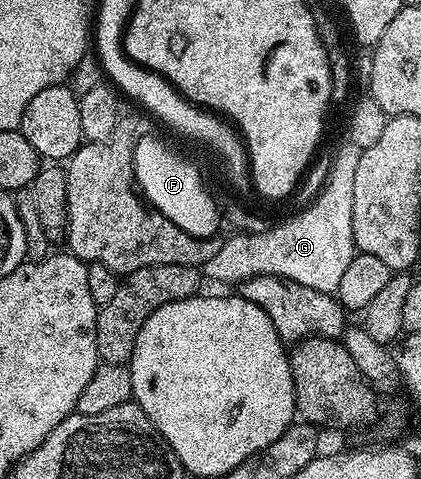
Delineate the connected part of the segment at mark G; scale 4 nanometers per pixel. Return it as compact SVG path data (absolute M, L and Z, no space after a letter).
M346 143L330 165L330 178L322 194L303 213L279 225L271 224L262 233L235 232L234 237L225 238L220 251L204 266L205 276L222 285L237 287L258 275L280 275L304 283L312 291L337 294L340 279L356 252L352 235L352 187L356 187L356 167L362 151L360 146Z

